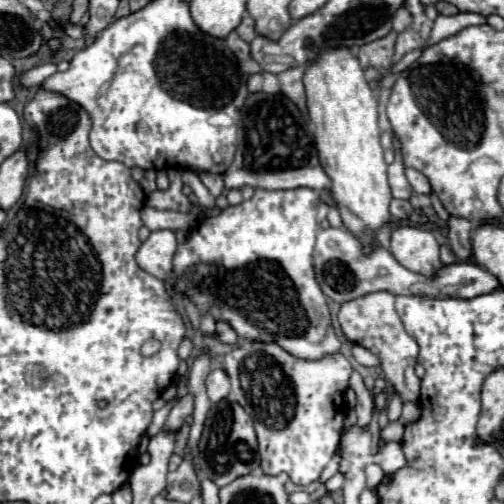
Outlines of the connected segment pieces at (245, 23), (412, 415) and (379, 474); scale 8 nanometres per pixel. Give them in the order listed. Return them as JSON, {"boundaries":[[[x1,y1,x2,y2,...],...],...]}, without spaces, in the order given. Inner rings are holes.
{"boundaries":[[[246,15,246,17,242,19,242,23,238,25,236,33,240,33,240,37,244,37,244,41,252,43,252,41,254,41,254,37,256,37,256,27,254,27,254,19,252,19,250,15]],[[406,402,403,404,403,409,402,409,402,417,400,417,400,421,402,423,414,423,414,421,418,421,420,419,420,413,421,407,420,404,418,403,418,409,413,409,414,403,412,402]],[[368,465,366,467,366,487,370,491,376,489,376,485,382,481,382,477,384,477,384,471,380,469,380,465]]]}

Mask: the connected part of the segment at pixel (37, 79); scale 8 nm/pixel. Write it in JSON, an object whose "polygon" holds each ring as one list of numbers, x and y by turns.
{"polygon":[[44,63,44,65,36,65,36,67,32,67,32,69,28,69,28,71,24,71,22,75,20,75,20,85,24,87,24,89,34,89,34,87,38,87,38,85,42,85,42,81,46,81,50,75,54,75,58,69,56,69,56,65,54,63]]}

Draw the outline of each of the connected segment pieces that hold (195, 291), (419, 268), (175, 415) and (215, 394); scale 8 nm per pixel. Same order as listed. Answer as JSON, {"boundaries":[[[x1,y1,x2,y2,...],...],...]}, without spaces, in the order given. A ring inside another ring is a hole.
{"boundaries":[[[256,189,254,197,236,207,220,211,220,215,204,217,190,229,186,241,174,253,170,285,186,295,198,311,210,313,216,321,226,321,238,337,246,341,278,343,296,359,318,361,324,355,340,353,342,341,332,329,328,299,314,275,314,243,316,243,316,209,320,193,312,189,264,191]],[[408,225,394,229,390,251,400,265,426,277,434,277,444,267,440,261,440,243,428,229]],[[186,395,184,399,178,399,176,405,172,407,166,423,164,423,164,431,170,433,178,433,178,429,182,427,182,423,192,415,192,395]],[[214,369,210,371,208,379,206,379,206,389,208,389,208,397,212,403,224,399,230,393,230,381,228,381,228,373,224,369]]]}

